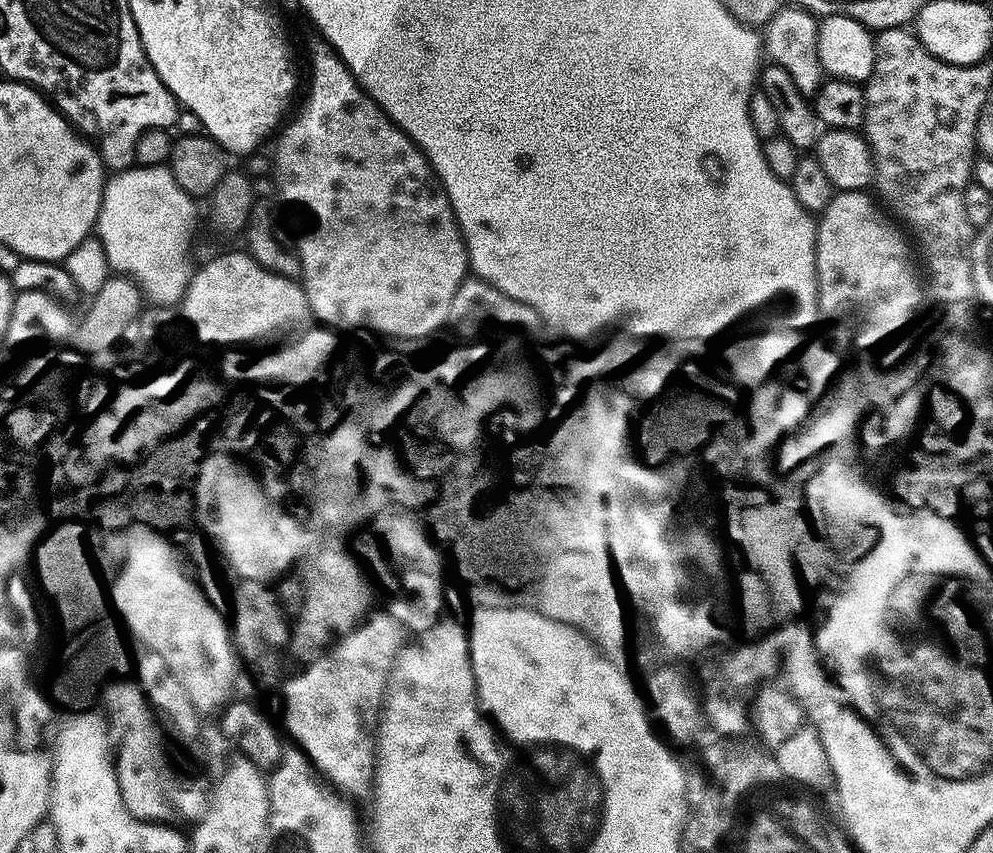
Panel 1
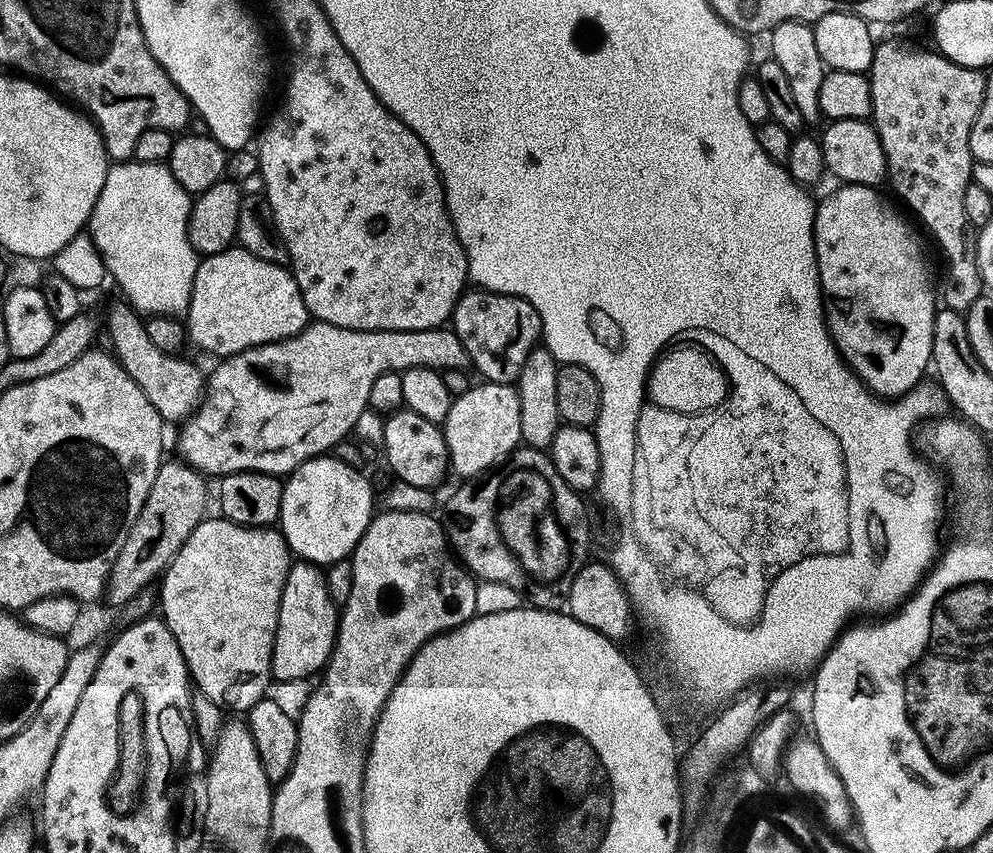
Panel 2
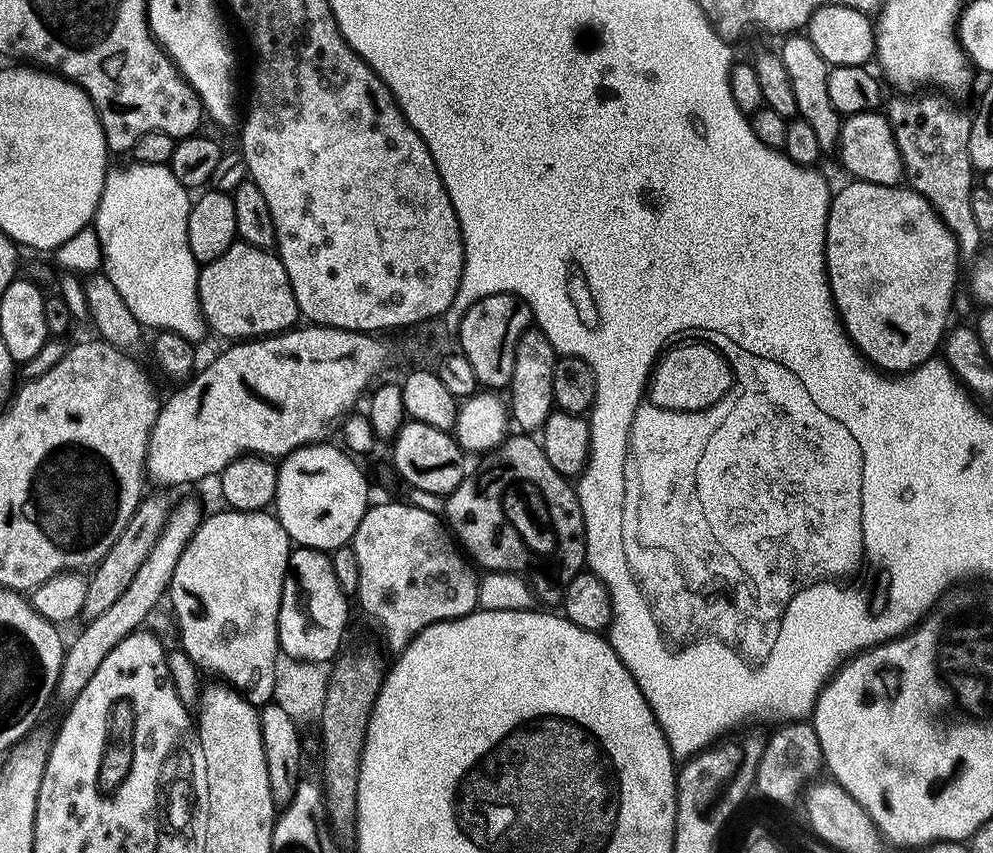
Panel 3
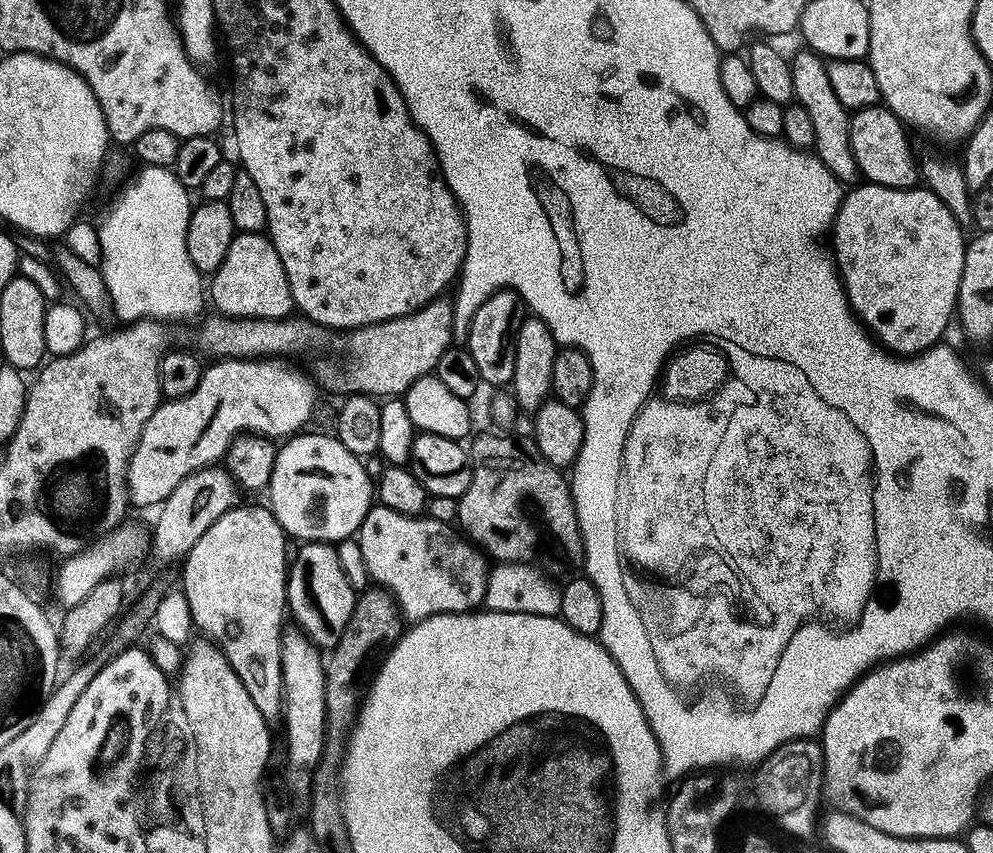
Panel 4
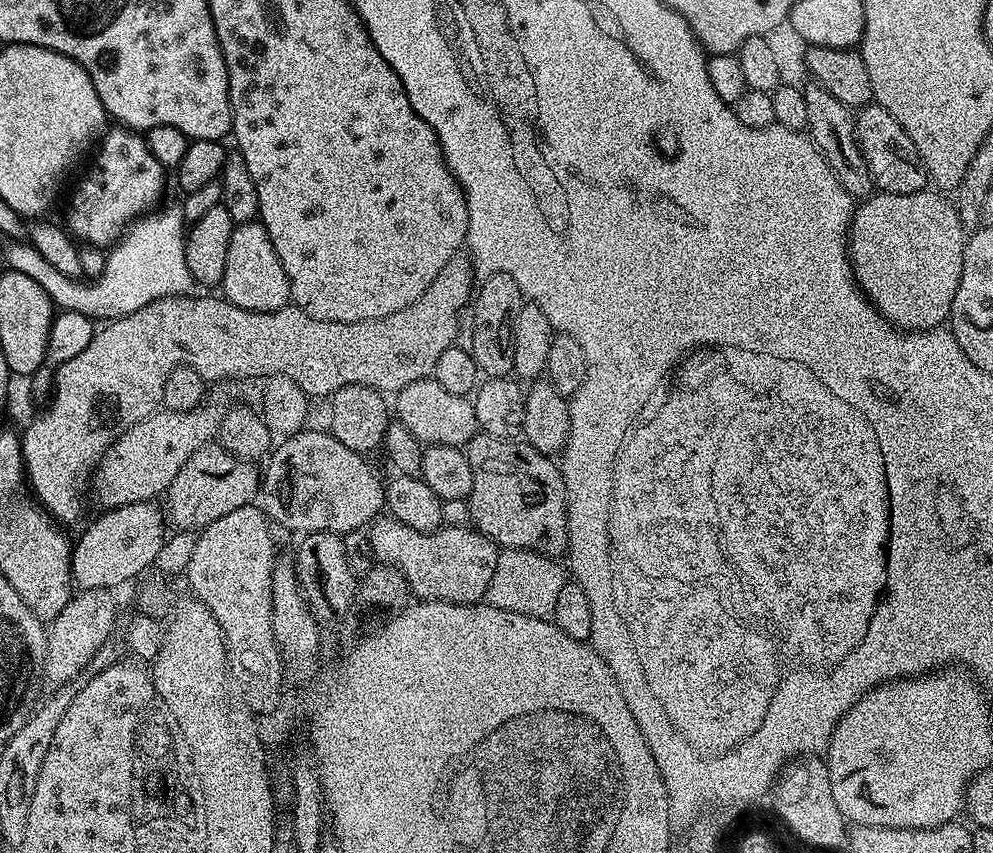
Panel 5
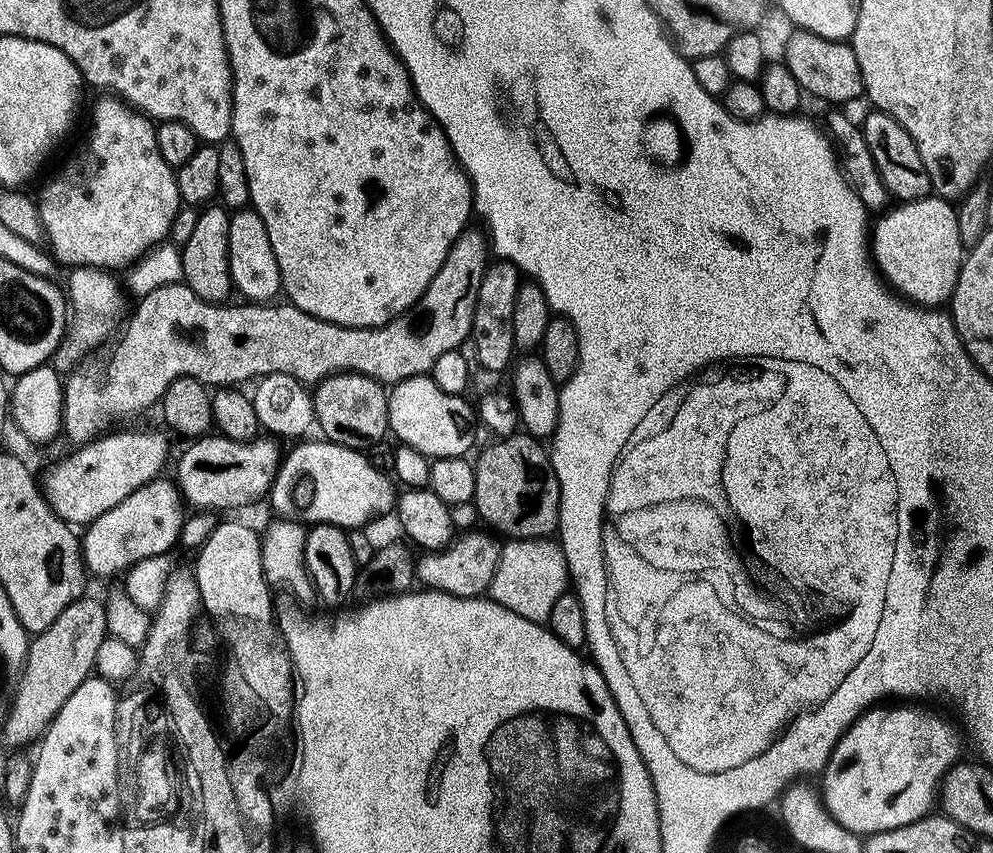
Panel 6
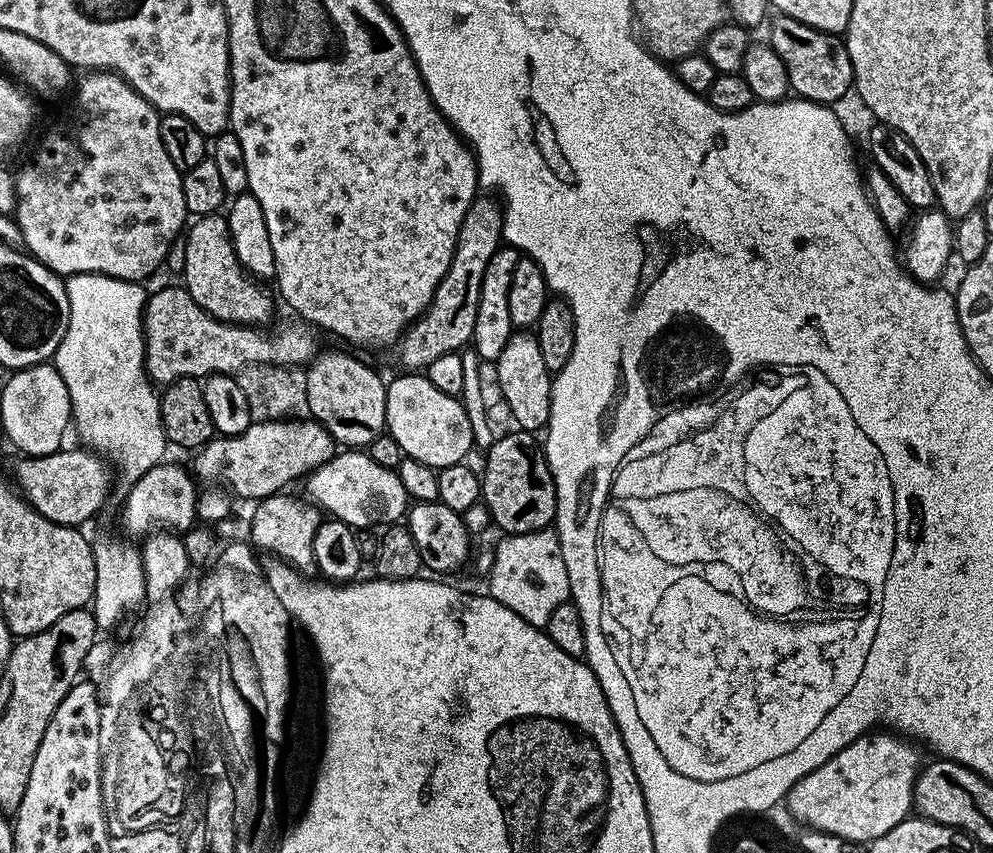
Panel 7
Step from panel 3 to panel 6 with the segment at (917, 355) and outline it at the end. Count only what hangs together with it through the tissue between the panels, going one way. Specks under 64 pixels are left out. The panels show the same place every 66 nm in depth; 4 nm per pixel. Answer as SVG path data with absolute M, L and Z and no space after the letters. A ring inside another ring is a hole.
M935 194L920 200L906 200L895 206L897 208L889 207L883 214L877 215L871 225L872 263L889 289L909 304L939 309L951 301L966 255L958 234L957 209Z

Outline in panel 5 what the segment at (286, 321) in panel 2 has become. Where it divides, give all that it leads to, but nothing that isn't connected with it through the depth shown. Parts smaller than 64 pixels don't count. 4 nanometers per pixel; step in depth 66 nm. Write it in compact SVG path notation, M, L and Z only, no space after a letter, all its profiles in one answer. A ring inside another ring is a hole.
M259 222L237 224L230 234L230 246L226 246L226 270L222 281L223 299L234 306L242 306L251 312L273 312L289 303L288 279L286 270L282 270L282 262L274 250L274 242L270 242L270 234L266 226Z

